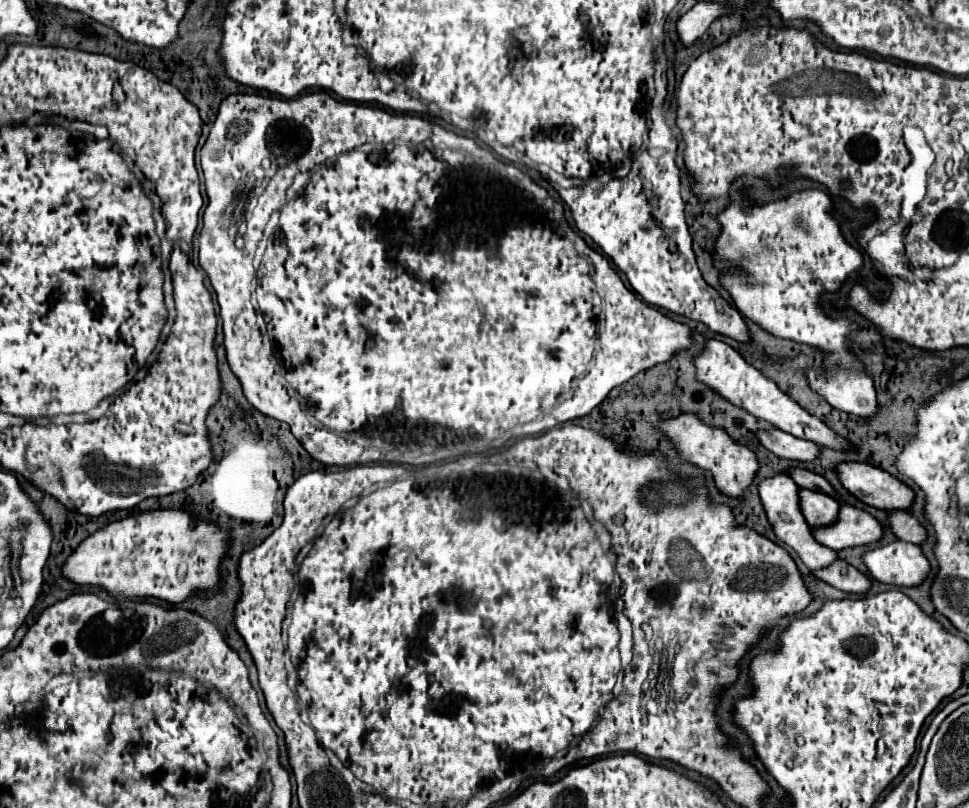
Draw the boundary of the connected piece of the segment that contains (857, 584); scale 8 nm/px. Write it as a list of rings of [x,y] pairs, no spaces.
[[[842,559],[834,561],[824,569],[814,569],[812,573],[828,585],[846,593],[864,593],[870,589],[870,579]]]

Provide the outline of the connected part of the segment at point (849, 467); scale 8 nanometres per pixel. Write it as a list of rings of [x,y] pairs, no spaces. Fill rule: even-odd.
[[[844,461],[836,465],[842,487],[866,505],[876,509],[908,509],[914,493],[890,473],[862,461]]]

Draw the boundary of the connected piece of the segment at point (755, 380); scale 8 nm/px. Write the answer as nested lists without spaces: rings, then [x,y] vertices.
[[[708,339],[706,345],[702,347],[702,351],[698,355],[694,355],[692,363],[696,367],[698,383],[704,383],[712,391],[716,391],[724,399],[728,399],[732,405],[752,413],[754,417],[764,419],[794,437],[810,439],[818,445],[830,445],[832,449],[850,449],[850,445],[846,441],[842,441],[842,437],[834,437],[834,433],[830,433],[830,429],[826,429],[826,425],[820,419],[806,413],[792,397],[788,397],[784,391],[780,391],[774,381],[766,379],[758,369],[748,365],[742,359],[742,355],[738,351],[734,351],[730,345],[716,341],[716,339]]]

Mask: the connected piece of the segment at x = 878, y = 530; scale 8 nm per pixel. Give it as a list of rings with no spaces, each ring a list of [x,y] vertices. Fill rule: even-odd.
[[[842,505],[834,523],[812,527],[812,537],[818,543],[838,551],[878,541],[882,537],[882,525],[866,511]]]

